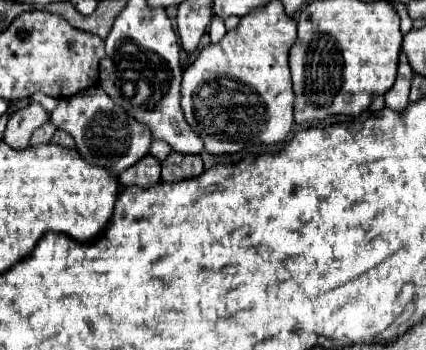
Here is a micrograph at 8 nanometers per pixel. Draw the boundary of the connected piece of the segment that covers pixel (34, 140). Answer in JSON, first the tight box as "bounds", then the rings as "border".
{"bounds":[31,121,55,147],"border":[[[47,121],[47,123],[41,125],[39,129],[35,129],[35,133],[33,133],[33,137],[31,137],[31,147],[37,147],[37,145],[43,145],[43,143],[49,143],[51,137],[53,137],[53,133],[55,133],[55,125]]]}

